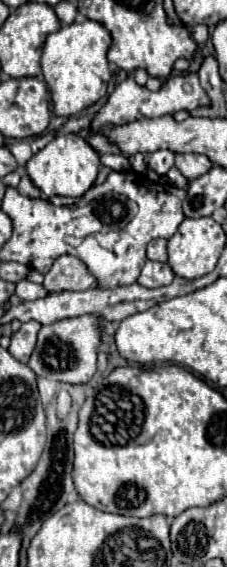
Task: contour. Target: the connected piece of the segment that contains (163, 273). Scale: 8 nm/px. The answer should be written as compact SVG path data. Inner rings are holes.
M147 261L141 269L137 283L143 287L163 287L163 285L169 285L173 281L173 277L175 277L175 273L169 267L169 263Z

